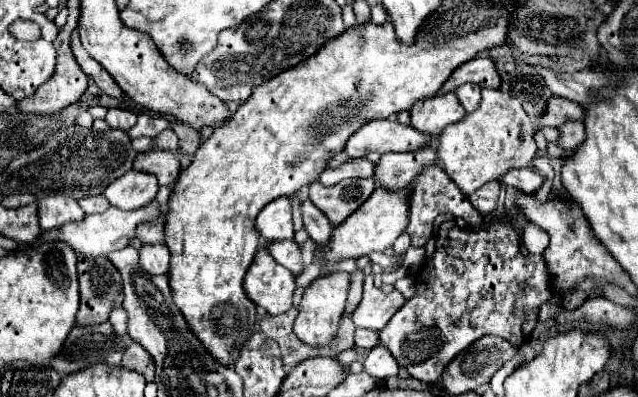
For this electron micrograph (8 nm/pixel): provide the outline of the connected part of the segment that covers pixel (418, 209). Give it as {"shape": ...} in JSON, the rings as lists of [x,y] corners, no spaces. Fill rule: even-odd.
{"shape":[[[430,165],[428,169],[424,169],[414,181],[418,181],[418,183],[410,191],[410,201],[408,201],[410,203],[410,221],[406,225],[406,233],[410,235],[412,247],[418,248],[426,245],[432,235],[432,219],[435,219],[443,211],[446,215],[462,217],[470,225],[478,225],[484,221],[484,215],[480,215],[472,207],[468,197],[462,195],[462,191],[454,185],[452,179],[448,179],[448,175],[438,165]]]}

